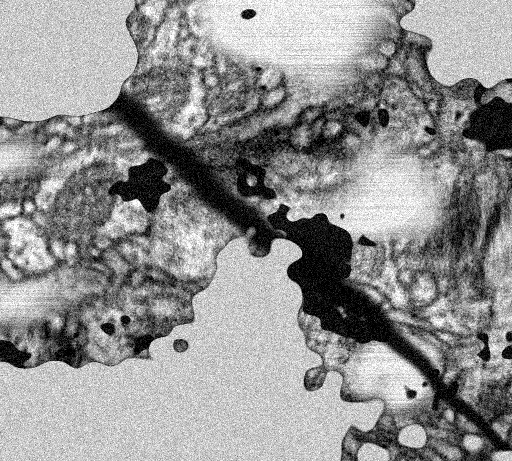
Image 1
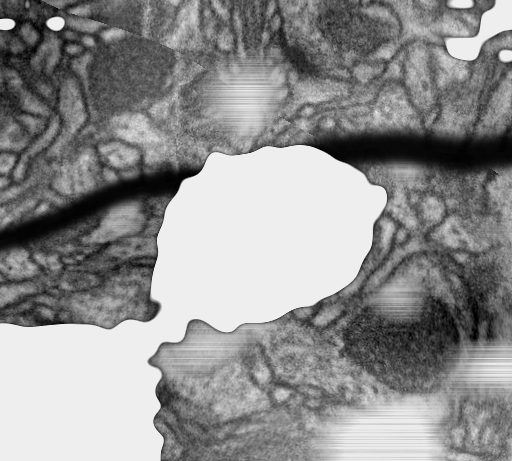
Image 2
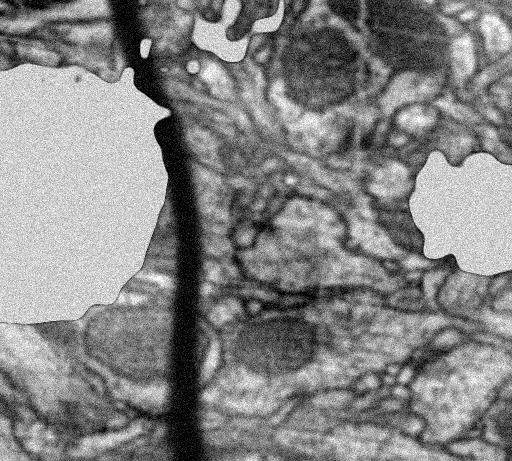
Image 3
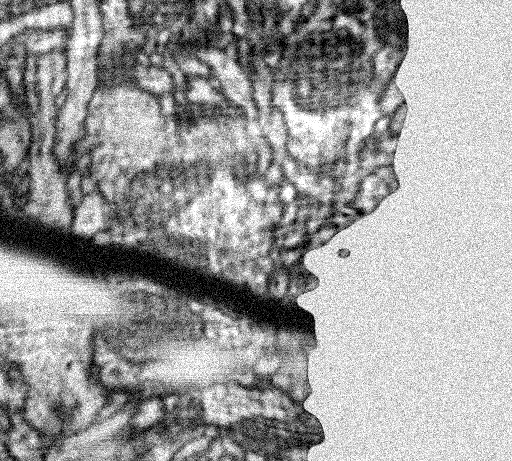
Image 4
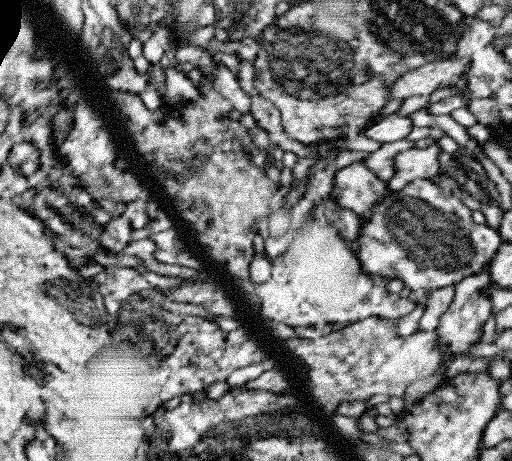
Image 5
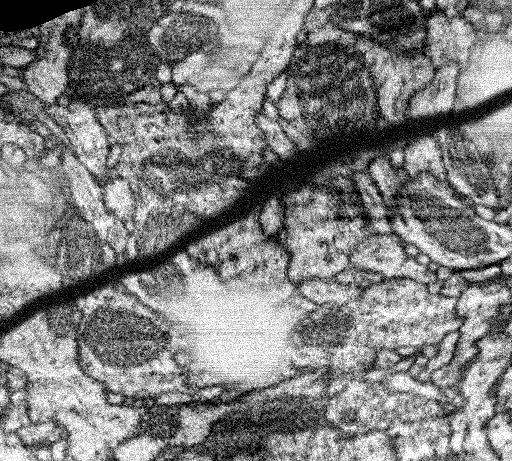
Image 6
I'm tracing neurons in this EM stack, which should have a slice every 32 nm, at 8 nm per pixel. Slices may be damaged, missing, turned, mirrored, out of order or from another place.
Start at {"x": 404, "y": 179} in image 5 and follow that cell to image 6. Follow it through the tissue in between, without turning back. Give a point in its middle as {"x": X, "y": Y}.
{"x": 425, "y": 155}

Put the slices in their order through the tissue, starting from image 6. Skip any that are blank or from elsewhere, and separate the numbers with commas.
6, 5, 4, 3, 2, 1

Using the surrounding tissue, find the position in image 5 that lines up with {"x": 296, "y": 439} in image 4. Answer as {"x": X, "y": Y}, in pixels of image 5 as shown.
{"x": 271, "y": 430}

